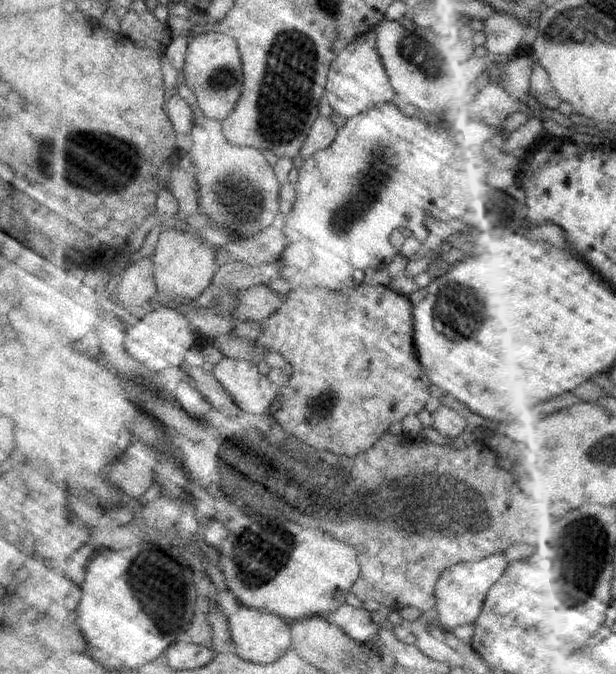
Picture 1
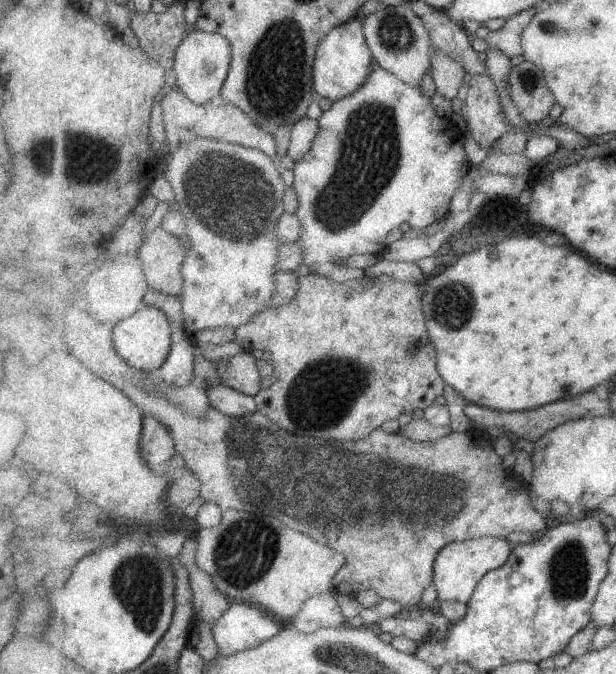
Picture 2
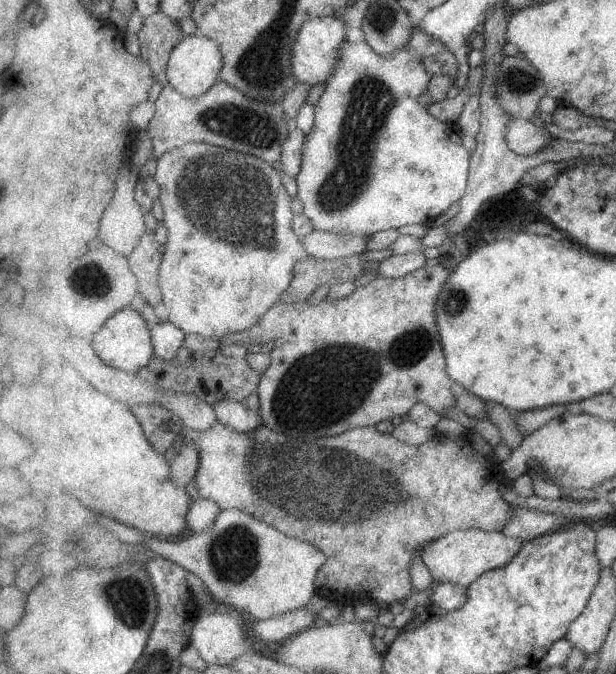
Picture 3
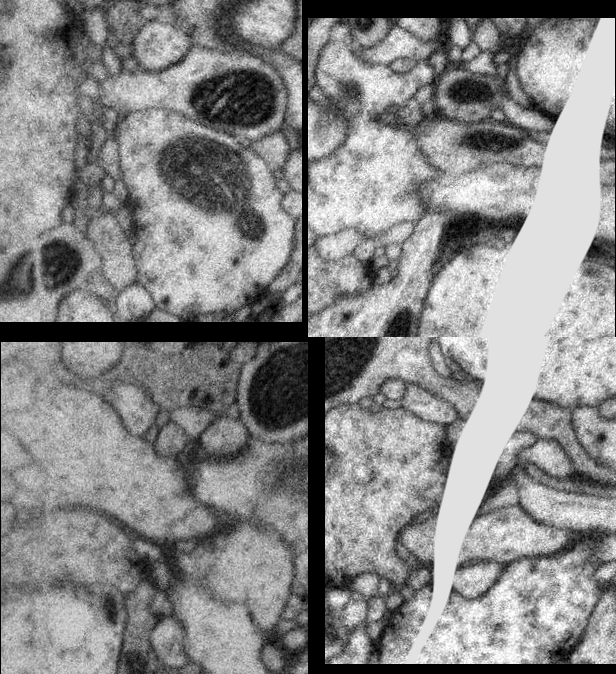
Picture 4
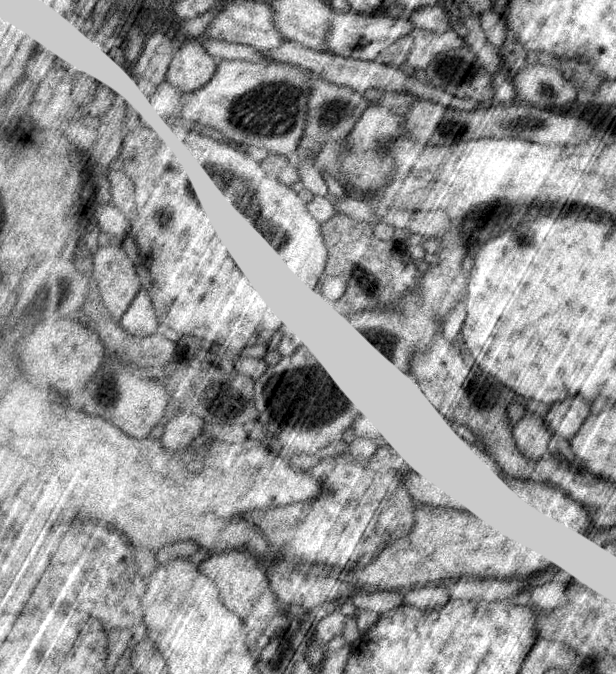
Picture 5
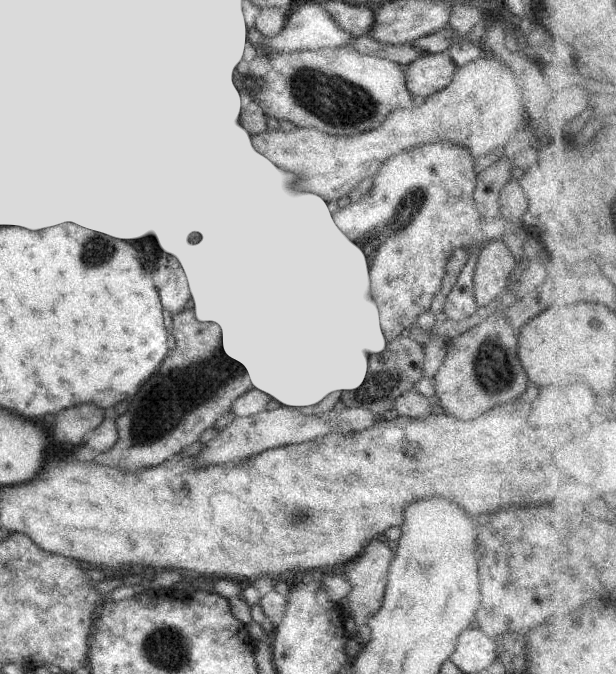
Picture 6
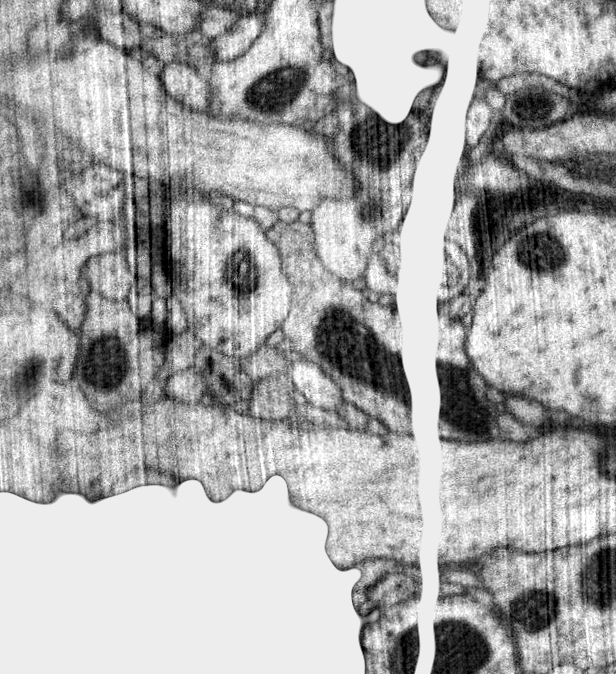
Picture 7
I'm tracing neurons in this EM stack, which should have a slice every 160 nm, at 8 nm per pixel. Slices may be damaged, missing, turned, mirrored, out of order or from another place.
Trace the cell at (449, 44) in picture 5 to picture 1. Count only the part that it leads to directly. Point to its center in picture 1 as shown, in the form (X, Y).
(386, 171)

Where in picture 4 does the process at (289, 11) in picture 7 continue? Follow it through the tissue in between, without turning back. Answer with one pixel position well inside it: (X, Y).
(239, 94)

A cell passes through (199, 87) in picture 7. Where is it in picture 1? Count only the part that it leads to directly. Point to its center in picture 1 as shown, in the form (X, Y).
(214, 70)

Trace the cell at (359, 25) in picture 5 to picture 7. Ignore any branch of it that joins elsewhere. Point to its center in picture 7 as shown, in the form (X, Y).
(231, 47)

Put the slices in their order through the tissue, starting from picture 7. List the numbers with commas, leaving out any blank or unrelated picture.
7, 6, 5, 4, 3, 2, 1

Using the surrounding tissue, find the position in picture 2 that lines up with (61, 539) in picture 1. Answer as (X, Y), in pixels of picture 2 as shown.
(60, 533)

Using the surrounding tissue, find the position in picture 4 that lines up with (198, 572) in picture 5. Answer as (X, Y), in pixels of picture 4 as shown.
(196, 558)

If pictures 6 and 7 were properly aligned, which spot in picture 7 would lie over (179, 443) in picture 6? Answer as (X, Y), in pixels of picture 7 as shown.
(448, 444)

